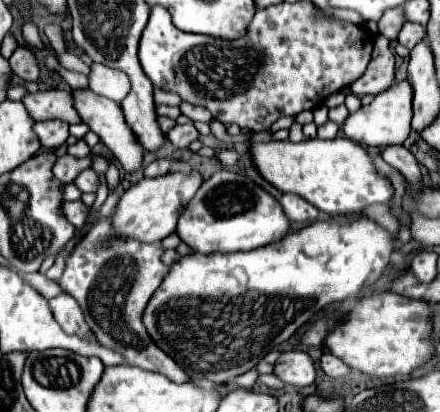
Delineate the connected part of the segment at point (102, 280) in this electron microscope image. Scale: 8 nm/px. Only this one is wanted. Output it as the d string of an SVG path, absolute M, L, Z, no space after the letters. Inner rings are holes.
M101 219L87 237L75 247L71 257L67 257L67 267L59 279L61 287L73 295L85 313L95 339L125 357L127 365L141 367L145 371L163 373L173 383L191 383L193 379L171 361L143 329L141 317L153 291L161 285L167 275L167 265L161 263L163 249L159 243L123 241L113 237L113 227L109 219ZM109 241L109 245L107 245Z

